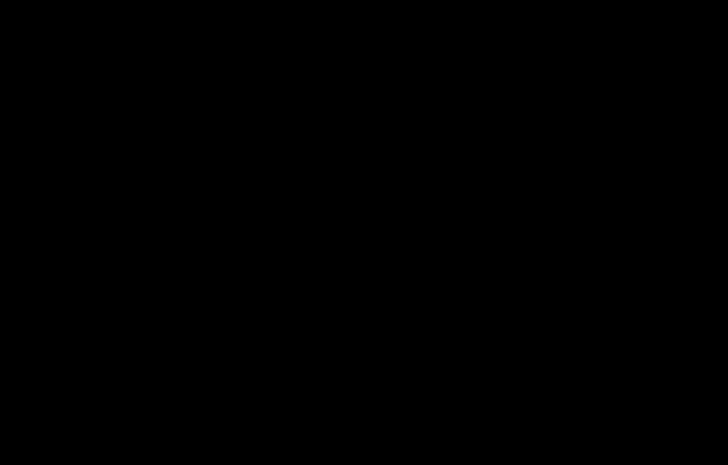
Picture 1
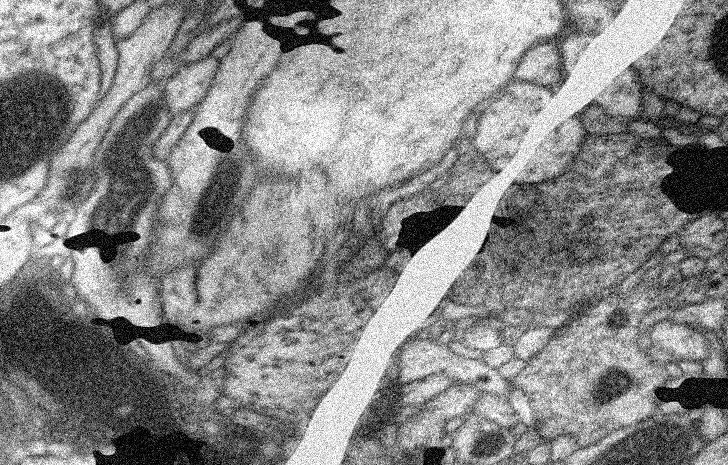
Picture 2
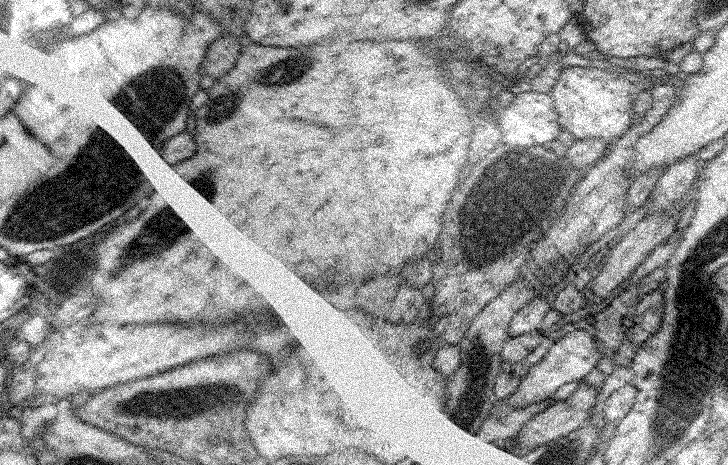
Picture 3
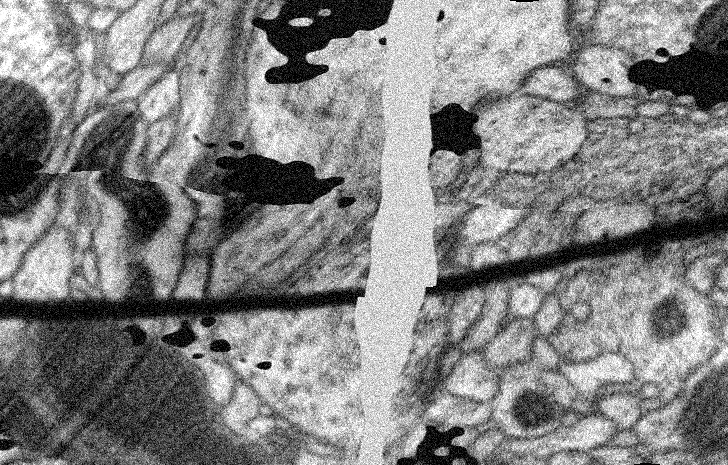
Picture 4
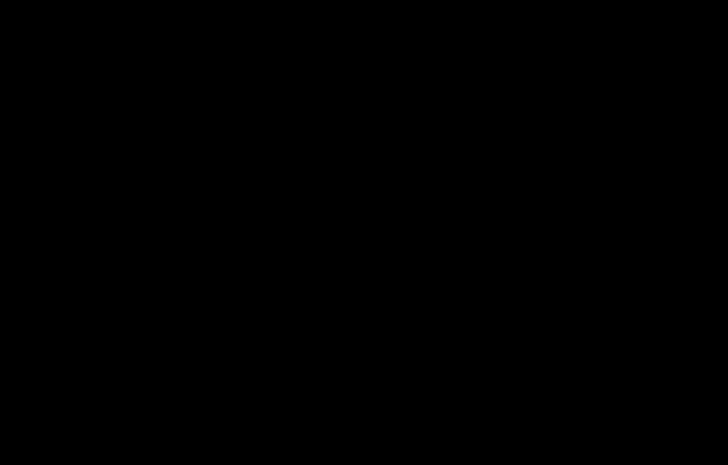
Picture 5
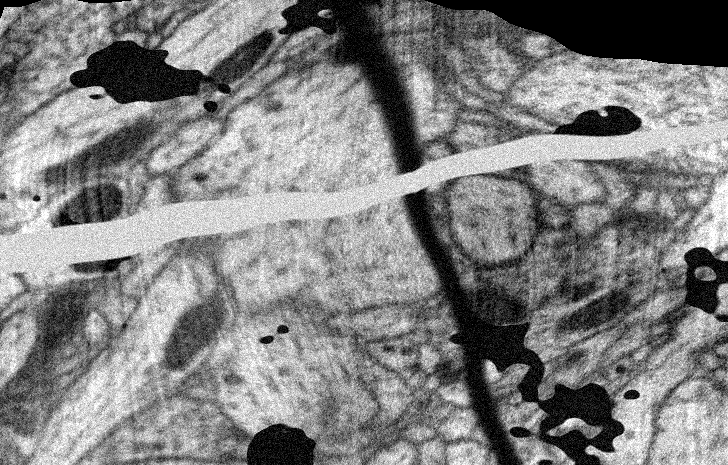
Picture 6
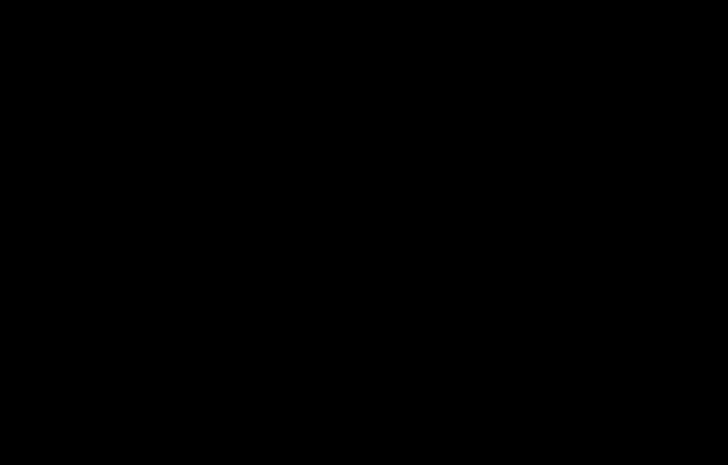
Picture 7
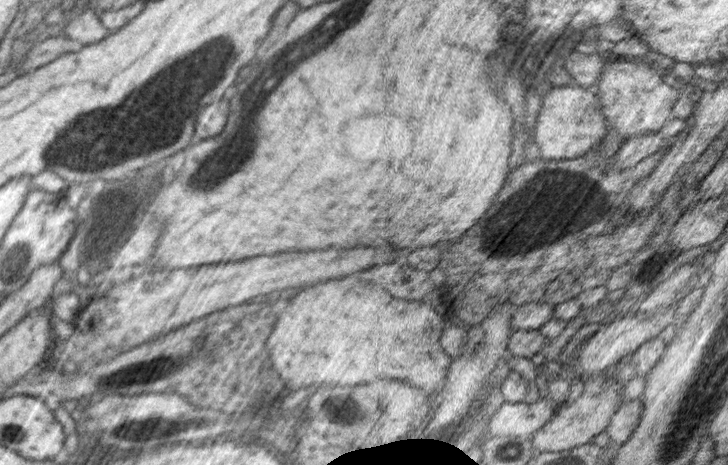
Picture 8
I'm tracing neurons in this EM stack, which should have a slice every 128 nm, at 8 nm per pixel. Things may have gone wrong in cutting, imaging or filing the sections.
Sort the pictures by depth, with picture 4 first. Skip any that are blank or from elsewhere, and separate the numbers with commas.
4, 2, 6, 8, 3

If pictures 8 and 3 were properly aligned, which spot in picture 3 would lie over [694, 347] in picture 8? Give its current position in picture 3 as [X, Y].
[671, 330]

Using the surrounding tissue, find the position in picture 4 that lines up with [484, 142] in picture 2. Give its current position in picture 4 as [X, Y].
[497, 157]

